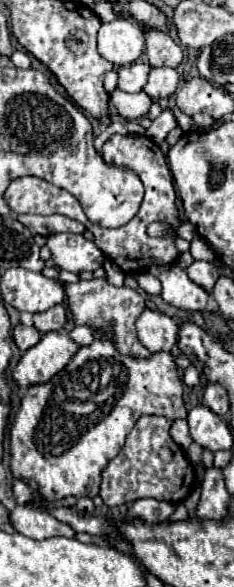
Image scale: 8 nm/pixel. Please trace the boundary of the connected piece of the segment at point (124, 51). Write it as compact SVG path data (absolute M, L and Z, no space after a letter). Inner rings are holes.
M112 20L100 26L98 52L114 66L134 64L144 54L144 32L132 20Z

